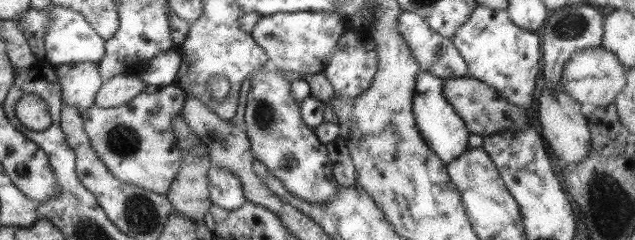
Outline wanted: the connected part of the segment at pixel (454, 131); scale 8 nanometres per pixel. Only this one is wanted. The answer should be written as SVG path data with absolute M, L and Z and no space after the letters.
M422 70L417 75L412 110L419 134L422 135L427 147L447 166L448 163L459 159L469 149L470 132L459 115L455 114L453 106L445 100L443 83L445 81L439 77Z

